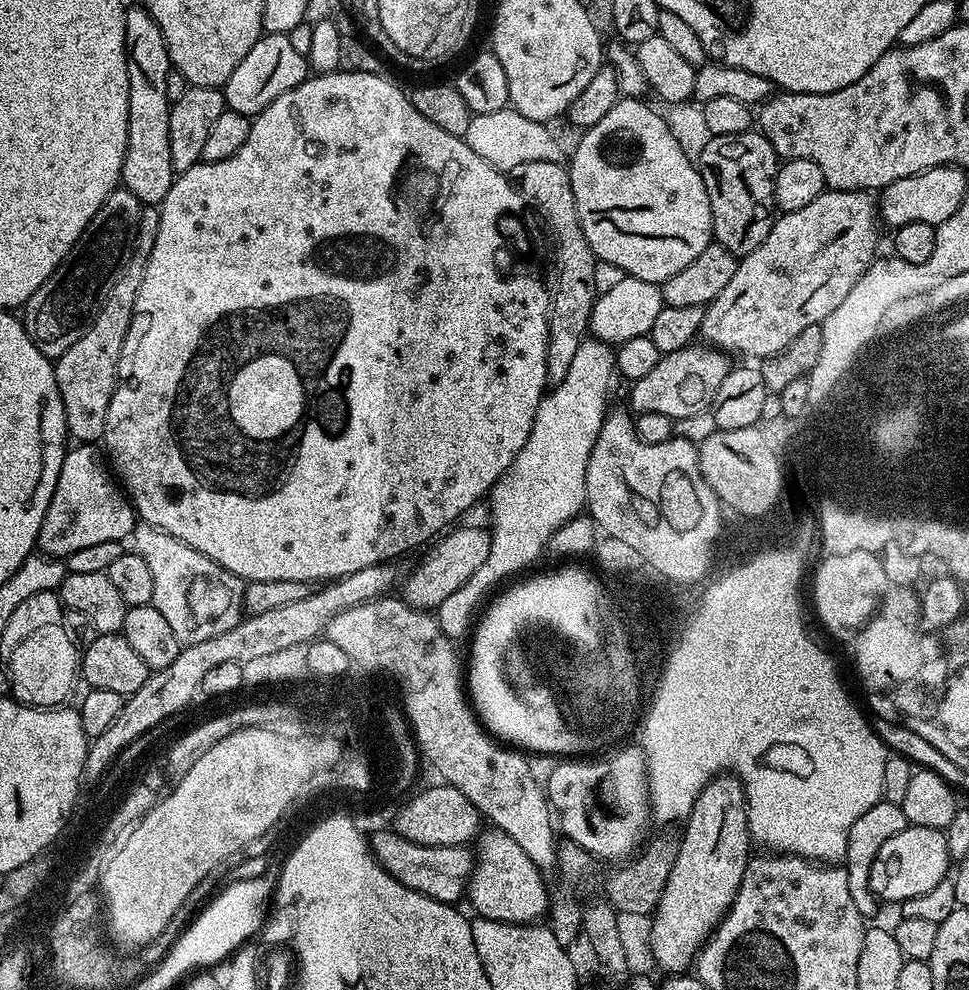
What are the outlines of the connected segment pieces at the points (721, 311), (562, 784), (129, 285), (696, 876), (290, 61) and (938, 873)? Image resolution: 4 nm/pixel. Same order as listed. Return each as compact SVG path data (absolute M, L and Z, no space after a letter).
M826 190L818 194L814 202L802 206L802 210L777 215L770 234L766 234L766 242L762 242L758 250L742 257L726 290L722 290L722 294L704 308L699 339L725 354L737 352L740 356L755 358L773 356L786 350L786 346L790 346L790 342L794 342L806 326L821 325L827 315L841 305L851 287L866 274L867 268L878 256L879 227L878 200L872 192Z
M639 747L624 748L621 752L613 754L609 760L607 758L596 758L591 762L560 762L556 769L548 776L548 784L546 780L546 799L550 805L551 811L554 813L555 823L558 825L559 831L563 833L569 840L573 840L580 848L584 848L589 855L601 860L620 860L623 856L631 857L633 853L641 847L640 839L644 836L644 830L650 825L650 805L648 802L648 769L644 767L644 754Z
M142 207L136 246L126 270L122 270L122 278L114 282L114 290L110 290L106 302L102 302L102 310L98 310L98 318L90 326L90 330L86 330L86 334L82 334L82 338L78 338L78 342L74 342L70 350L66 350L66 354L55 357L56 381L62 394L68 435L81 444L95 445L104 439L106 410L110 410L110 398L116 392L122 346L130 330L138 286L142 286L146 262L150 258L150 250L154 250L154 238L158 238L159 221L159 207Z
M721 774L707 784L698 794L696 805L688 815L680 836L680 849L674 859L673 868L666 879L665 888L650 916L652 929L648 932L648 944L652 947L652 956L664 974L684 974L695 965L700 949L709 936L715 932L724 915L732 908L734 898L742 886L742 878L748 869L750 853L754 848L752 835L748 832L748 803L744 797L744 788L731 774Z
M283 32L261 35L260 40L254 42L254 46L250 46L250 54L246 54L246 58L242 58L238 66L234 66L234 74L230 74L230 78L222 86L227 111L254 118L262 110L266 110L270 102L294 90L294 86L307 80L309 75L306 57L294 50L288 35Z
M913 824L902 830L902 834L894 834L894 838L889 838L882 850L878 850L878 858L872 867L872 889L881 901L903 902L918 898L918 894L926 894L926 890L934 890L949 872L950 857L943 831Z

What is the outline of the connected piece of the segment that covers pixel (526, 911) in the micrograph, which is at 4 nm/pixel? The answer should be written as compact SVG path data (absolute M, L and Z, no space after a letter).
M484 830L479 833L474 846L472 877L468 879L466 900L472 903L477 917L519 926L549 911L550 888L540 877L543 876L542 870L530 862L526 850L522 850L514 838L499 830Z

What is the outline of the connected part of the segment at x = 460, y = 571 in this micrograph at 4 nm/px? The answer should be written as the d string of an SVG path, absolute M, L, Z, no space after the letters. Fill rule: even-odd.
M456 526L445 531L427 549L429 552L413 566L412 573L405 580L403 577L402 588L404 584L404 593L402 593L402 599L404 603L421 610L439 609L440 604L444 603L446 598L454 593L454 590L458 590L459 587L463 586L467 579L482 566L482 562L486 561L486 556L490 554L491 548L489 529L487 527L460 527Z

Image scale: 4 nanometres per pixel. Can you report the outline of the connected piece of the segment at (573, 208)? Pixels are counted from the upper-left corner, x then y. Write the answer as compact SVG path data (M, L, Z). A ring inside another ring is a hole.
M525 162L522 166L514 166L511 175L516 178L520 176L519 191L526 194L529 201L536 200L537 210L544 215L546 223L552 224L556 244L560 247L560 289L555 289L552 298L550 335L546 350L548 383L555 386L562 382L562 378L566 378L574 353L578 351L578 346L582 346L590 332L591 312L598 297L594 284L597 259L590 242L586 242L586 234L578 218L578 206L574 202L574 190L564 164Z

